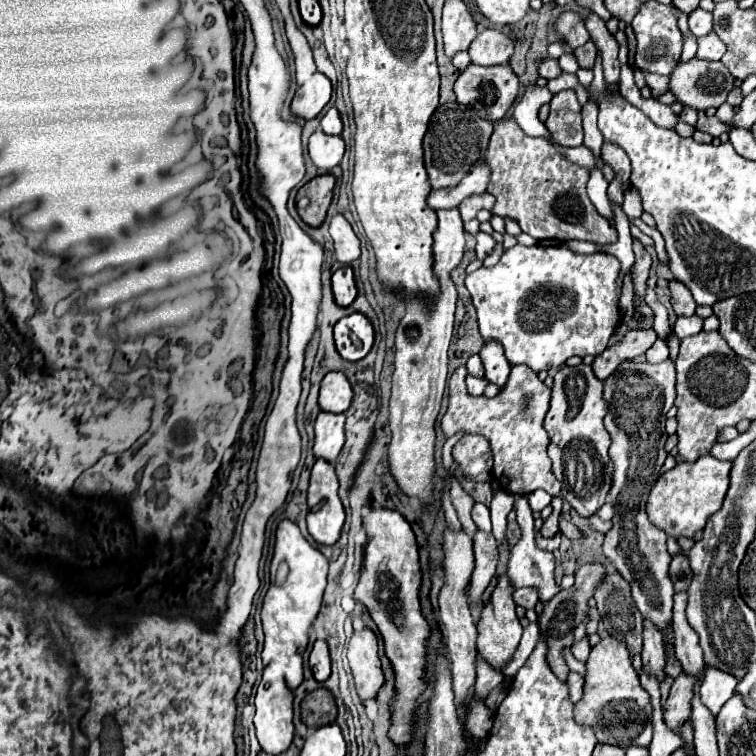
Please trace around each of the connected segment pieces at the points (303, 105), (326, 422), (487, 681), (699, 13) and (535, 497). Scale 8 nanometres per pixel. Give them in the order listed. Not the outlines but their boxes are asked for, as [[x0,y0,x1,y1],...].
[[290,73,332,119],[314,413,344,463],[474,655,504,699],[688,9,712,37],[527,490,552,512]]

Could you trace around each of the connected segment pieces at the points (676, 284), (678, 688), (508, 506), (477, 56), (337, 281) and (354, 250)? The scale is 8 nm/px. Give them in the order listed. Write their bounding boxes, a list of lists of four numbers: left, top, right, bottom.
[[670,279,696,317],[662,673,694,733],[490,491,512,543],[468,29,514,65],[332,267,356,307],[330,215,360,265]]

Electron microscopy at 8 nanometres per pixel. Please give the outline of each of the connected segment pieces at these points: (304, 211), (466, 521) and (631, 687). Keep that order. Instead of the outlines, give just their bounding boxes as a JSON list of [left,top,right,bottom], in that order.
[[298,175,334,227],[450,477,476,537],[574,637,652,749]]

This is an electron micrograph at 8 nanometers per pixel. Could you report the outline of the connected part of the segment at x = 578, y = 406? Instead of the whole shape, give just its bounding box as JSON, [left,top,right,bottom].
[544,363,612,517]

